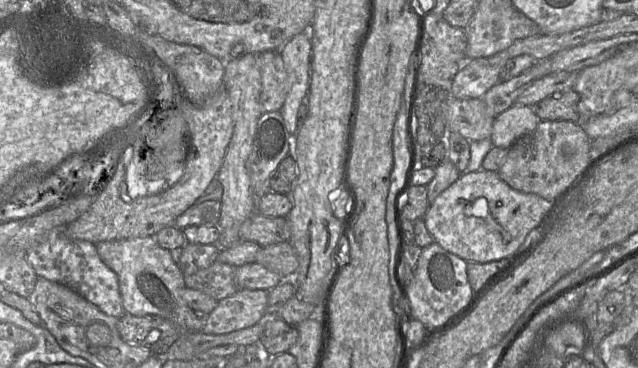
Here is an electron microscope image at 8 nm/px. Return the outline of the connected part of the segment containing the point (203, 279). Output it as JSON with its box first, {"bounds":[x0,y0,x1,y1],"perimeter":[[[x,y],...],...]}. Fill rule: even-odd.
{"bounds":[184,261,238,301],"perimeter":[[[216,261],[192,275],[185,275],[184,283],[188,288],[199,290],[221,301],[238,291],[235,269],[235,266]]]}

